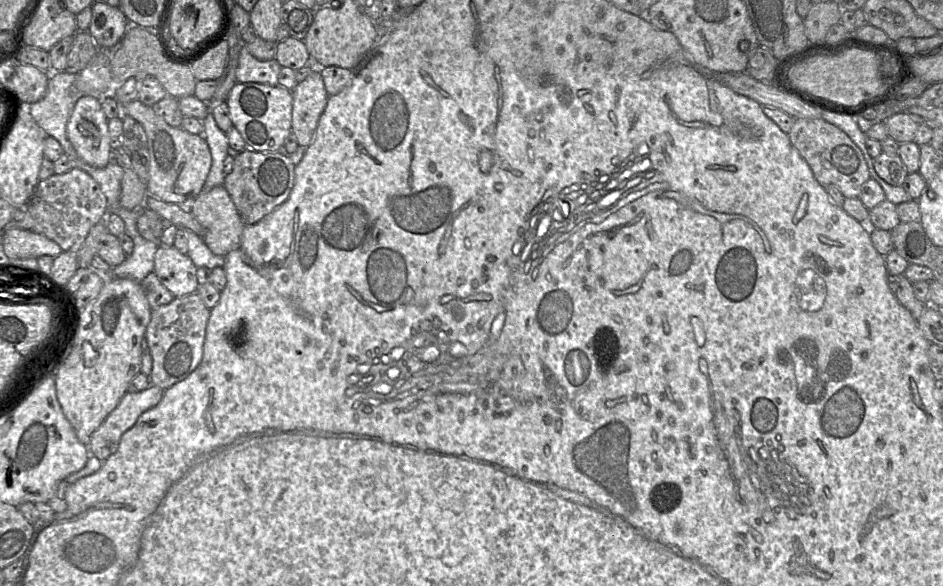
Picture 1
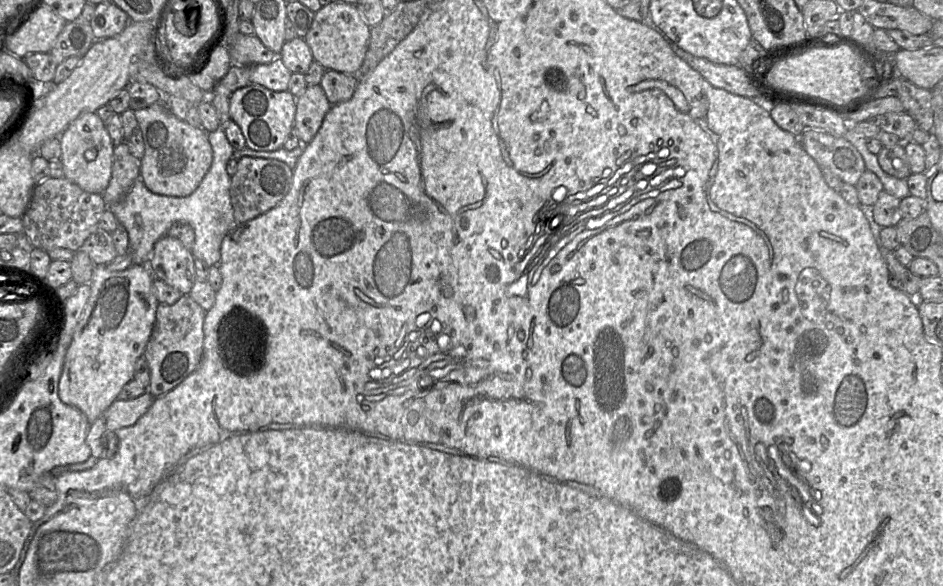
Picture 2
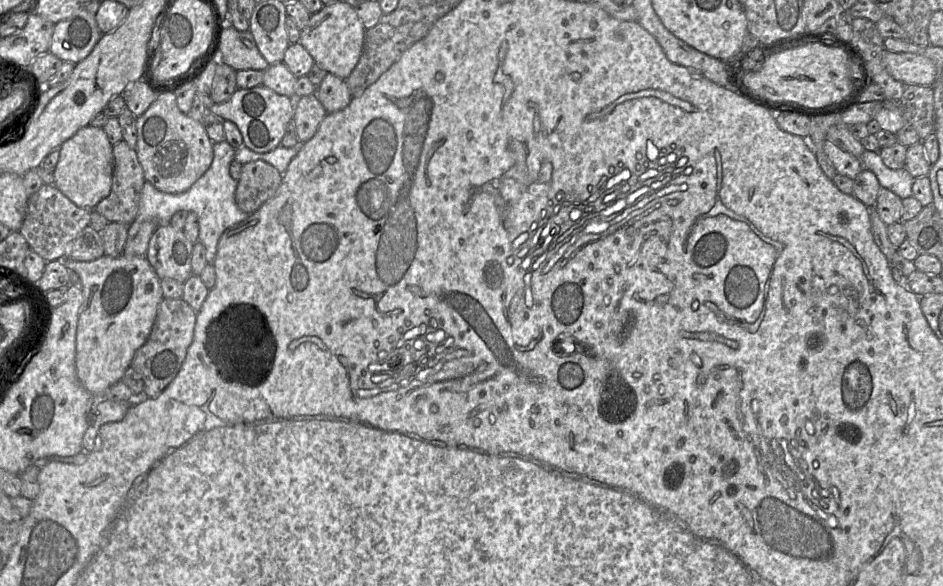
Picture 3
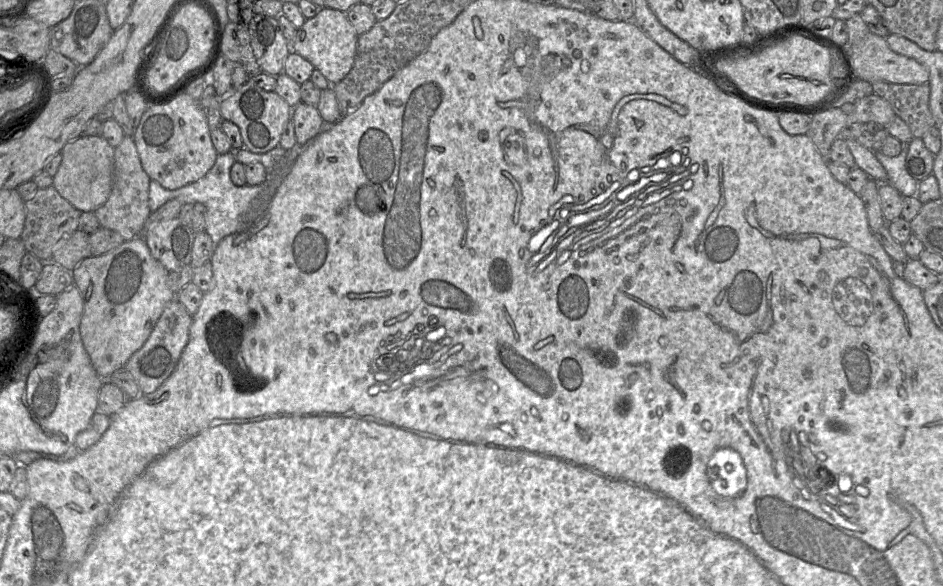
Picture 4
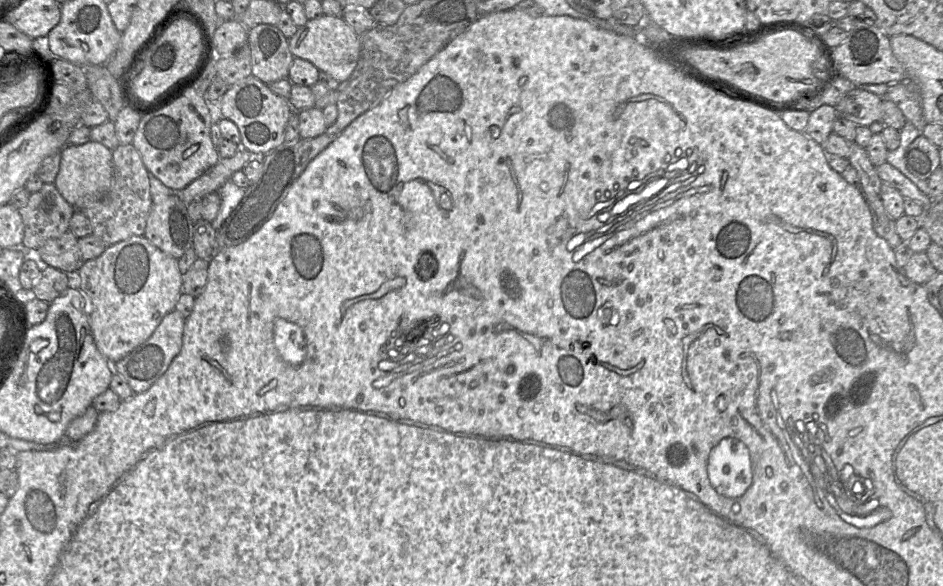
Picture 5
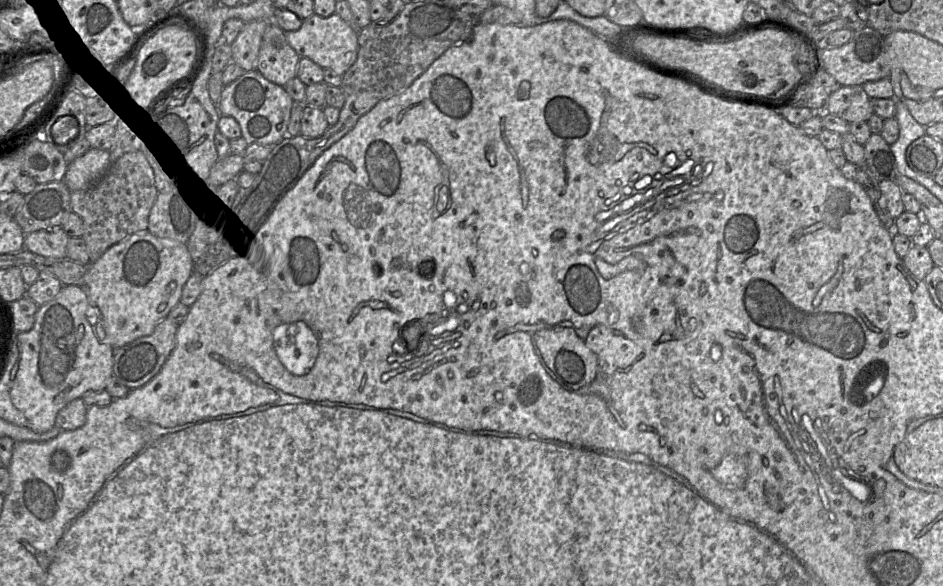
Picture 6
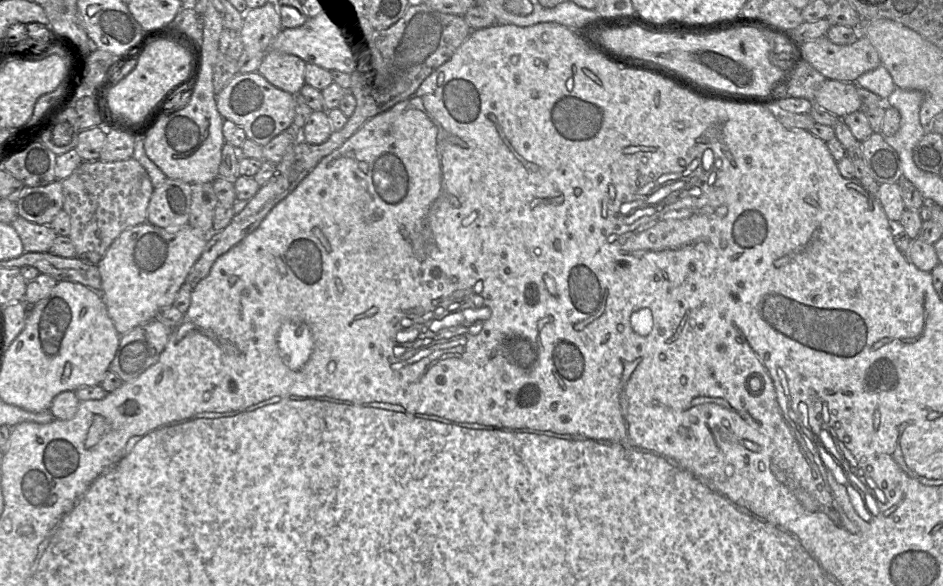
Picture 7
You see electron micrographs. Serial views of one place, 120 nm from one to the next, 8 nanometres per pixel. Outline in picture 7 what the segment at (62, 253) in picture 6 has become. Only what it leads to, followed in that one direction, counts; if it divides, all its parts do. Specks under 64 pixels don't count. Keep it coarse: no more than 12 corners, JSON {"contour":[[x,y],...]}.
{"contour":[[20,216],[11,225],[24,252],[49,252],[57,236],[49,225]]}

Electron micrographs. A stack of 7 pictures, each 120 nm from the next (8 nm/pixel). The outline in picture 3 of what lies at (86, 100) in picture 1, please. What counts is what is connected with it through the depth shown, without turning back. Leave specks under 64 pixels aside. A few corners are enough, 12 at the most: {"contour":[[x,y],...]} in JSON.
{"contour":[[88,125],[60,146],[54,185],[94,210],[111,191],[113,145]]}

